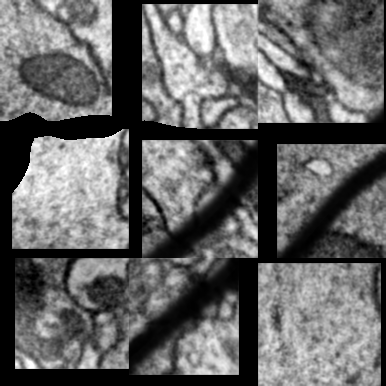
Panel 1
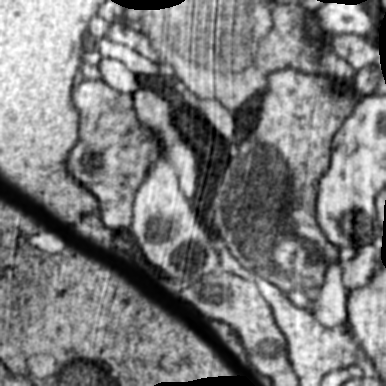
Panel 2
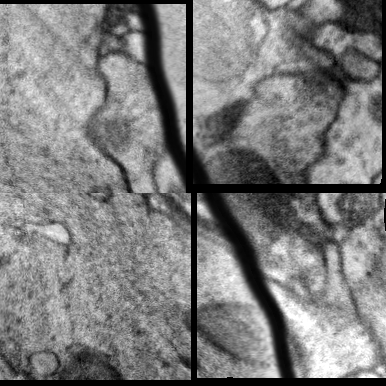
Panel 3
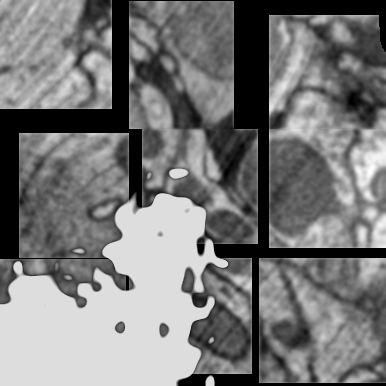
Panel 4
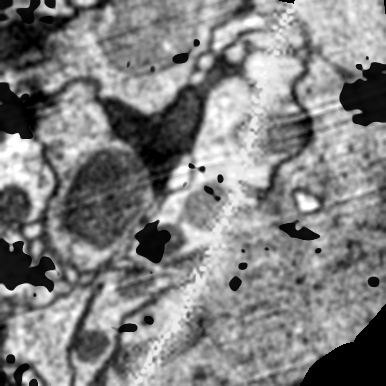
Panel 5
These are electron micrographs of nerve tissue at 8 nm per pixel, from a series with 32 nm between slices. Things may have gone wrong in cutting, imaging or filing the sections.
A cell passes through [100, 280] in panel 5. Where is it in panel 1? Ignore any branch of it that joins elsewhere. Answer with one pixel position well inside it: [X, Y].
[94, 20]

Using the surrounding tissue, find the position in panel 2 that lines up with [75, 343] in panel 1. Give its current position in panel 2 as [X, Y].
[318, 274]

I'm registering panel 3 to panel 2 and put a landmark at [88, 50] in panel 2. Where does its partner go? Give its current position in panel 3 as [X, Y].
[114, 24]

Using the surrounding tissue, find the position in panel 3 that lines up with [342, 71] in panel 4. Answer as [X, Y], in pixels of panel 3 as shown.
[319, 47]

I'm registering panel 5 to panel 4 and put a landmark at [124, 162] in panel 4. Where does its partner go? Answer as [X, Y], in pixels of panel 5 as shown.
[301, 142]

